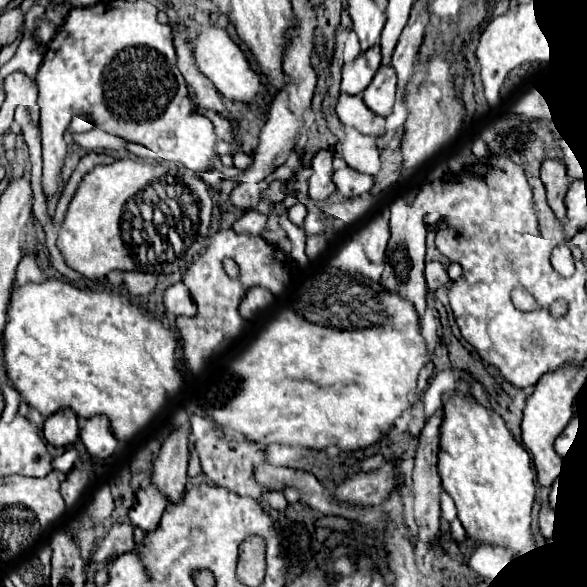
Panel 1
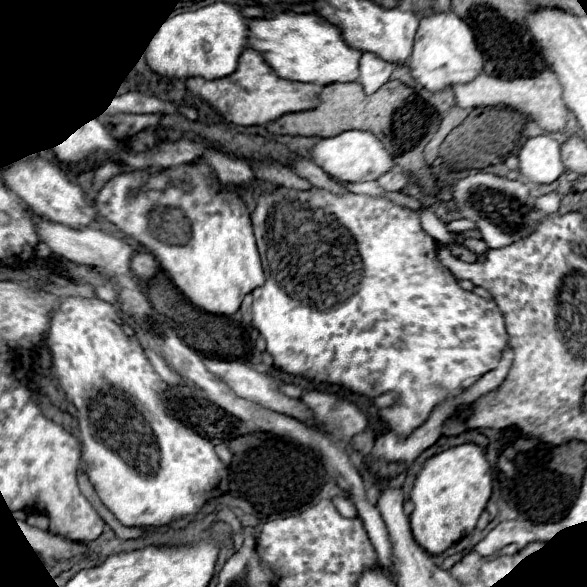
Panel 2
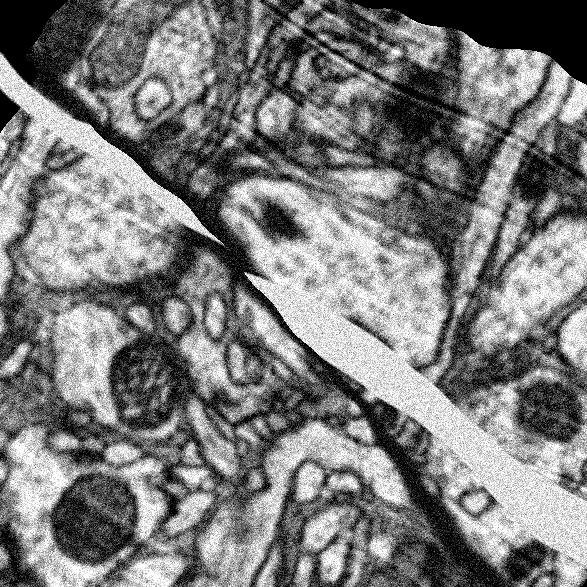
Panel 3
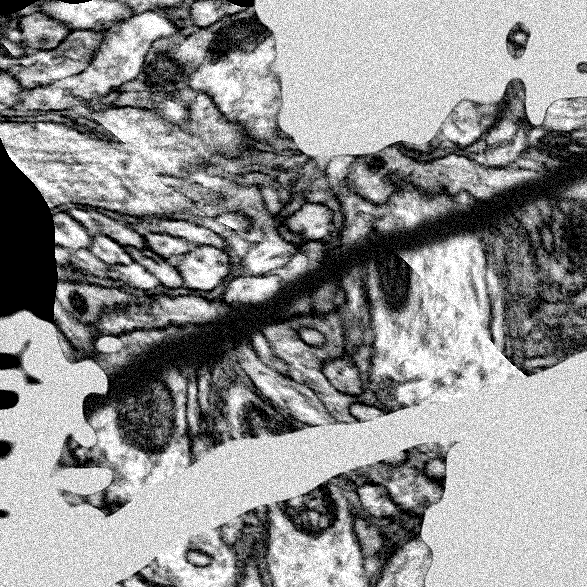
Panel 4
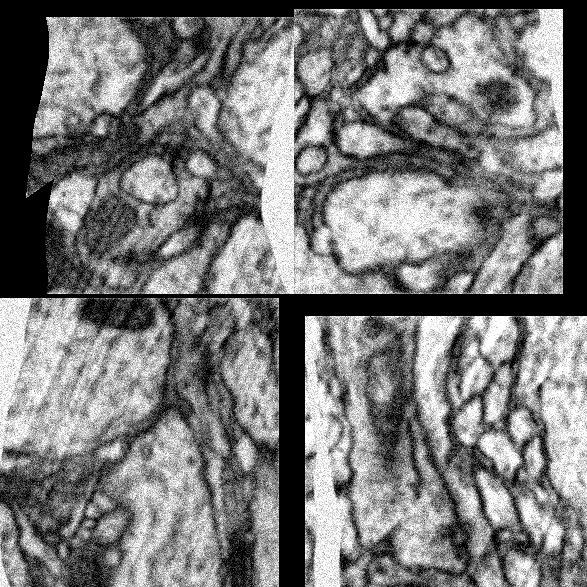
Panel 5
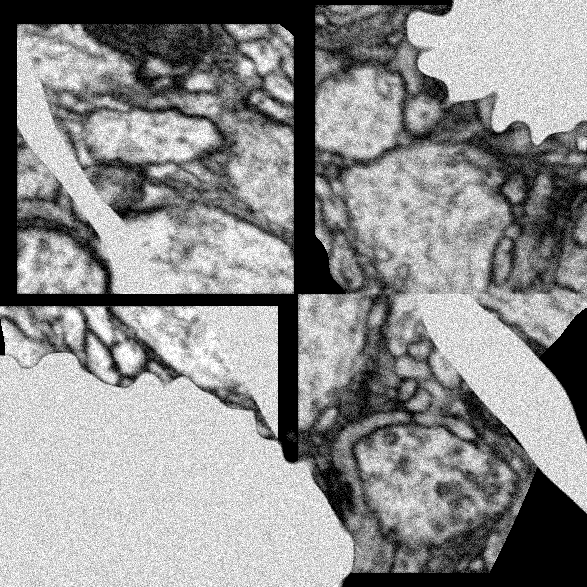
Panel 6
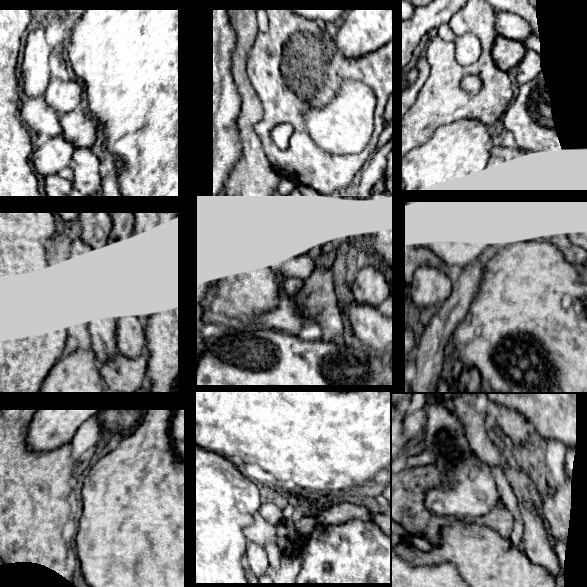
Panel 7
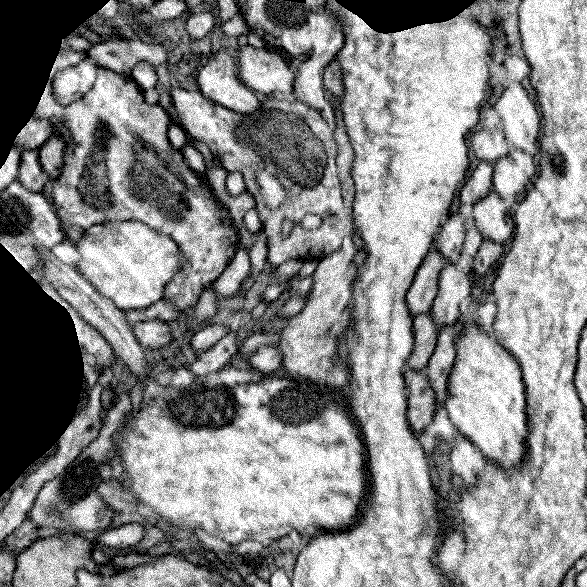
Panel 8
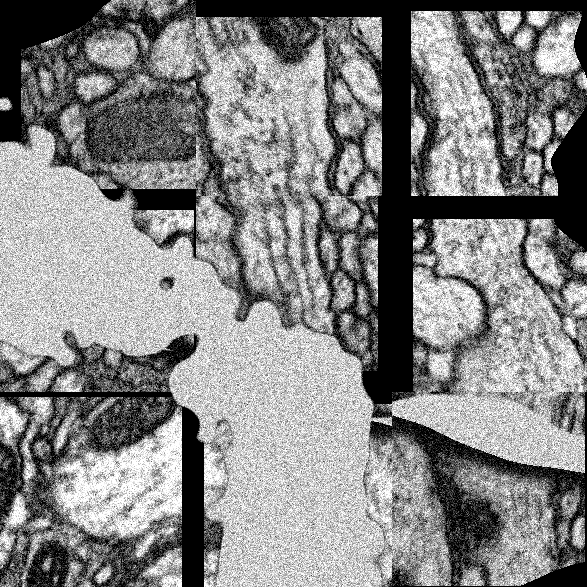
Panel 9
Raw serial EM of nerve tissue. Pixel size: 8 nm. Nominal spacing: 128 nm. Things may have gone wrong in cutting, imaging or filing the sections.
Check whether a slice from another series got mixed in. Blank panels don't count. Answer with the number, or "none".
2

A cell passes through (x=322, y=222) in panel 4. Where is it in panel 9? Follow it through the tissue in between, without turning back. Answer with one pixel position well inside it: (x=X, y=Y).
(x=344, y=287)

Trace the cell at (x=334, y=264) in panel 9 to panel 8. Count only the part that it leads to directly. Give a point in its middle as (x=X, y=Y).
(x=421, y=296)

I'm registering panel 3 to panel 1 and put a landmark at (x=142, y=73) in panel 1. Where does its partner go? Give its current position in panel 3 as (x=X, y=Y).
(x=95, y=532)

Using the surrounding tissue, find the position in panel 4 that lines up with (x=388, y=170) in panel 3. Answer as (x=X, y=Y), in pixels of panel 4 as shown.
(x=514, y=226)

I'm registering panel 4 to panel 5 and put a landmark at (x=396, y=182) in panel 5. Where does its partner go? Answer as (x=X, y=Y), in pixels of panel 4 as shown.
(x=287, y=571)

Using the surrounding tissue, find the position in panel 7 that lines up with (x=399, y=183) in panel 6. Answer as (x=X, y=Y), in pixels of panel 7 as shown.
(x=496, y=277)

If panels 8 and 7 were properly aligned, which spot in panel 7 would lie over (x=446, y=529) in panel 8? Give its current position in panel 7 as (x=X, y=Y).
(x=97, y=477)

